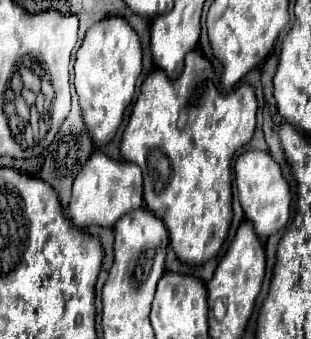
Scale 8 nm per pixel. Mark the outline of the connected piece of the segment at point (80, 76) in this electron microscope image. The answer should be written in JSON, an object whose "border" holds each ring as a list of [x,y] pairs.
{"border":[[[108,17],[100,23],[94,23],[86,31],[86,37],[76,53],[74,71],[74,87],[84,123],[92,135],[92,141],[100,147],[116,135],[124,117],[124,109],[134,97],[134,87],[142,71],[142,49],[136,31],[122,17]]]}

